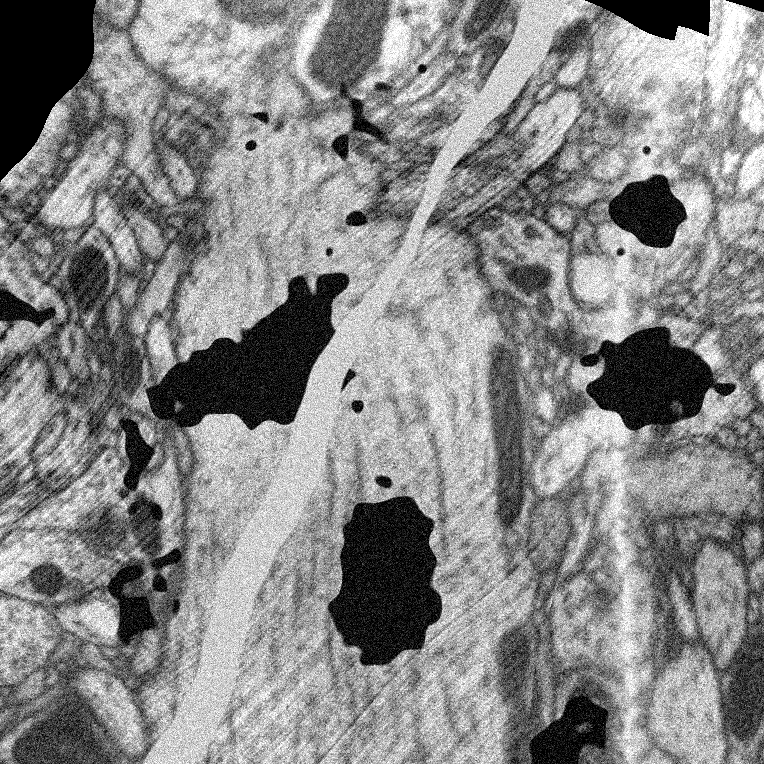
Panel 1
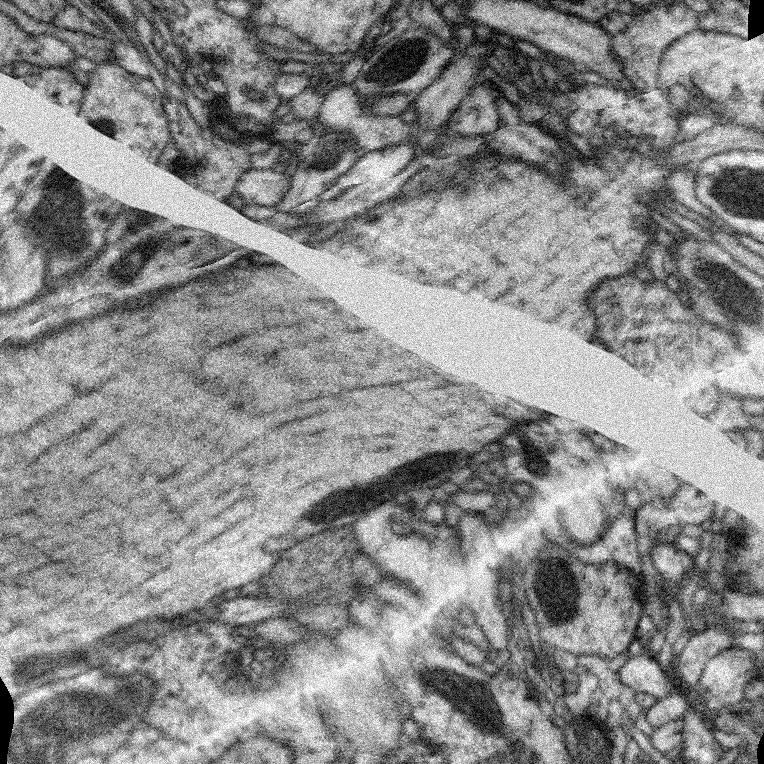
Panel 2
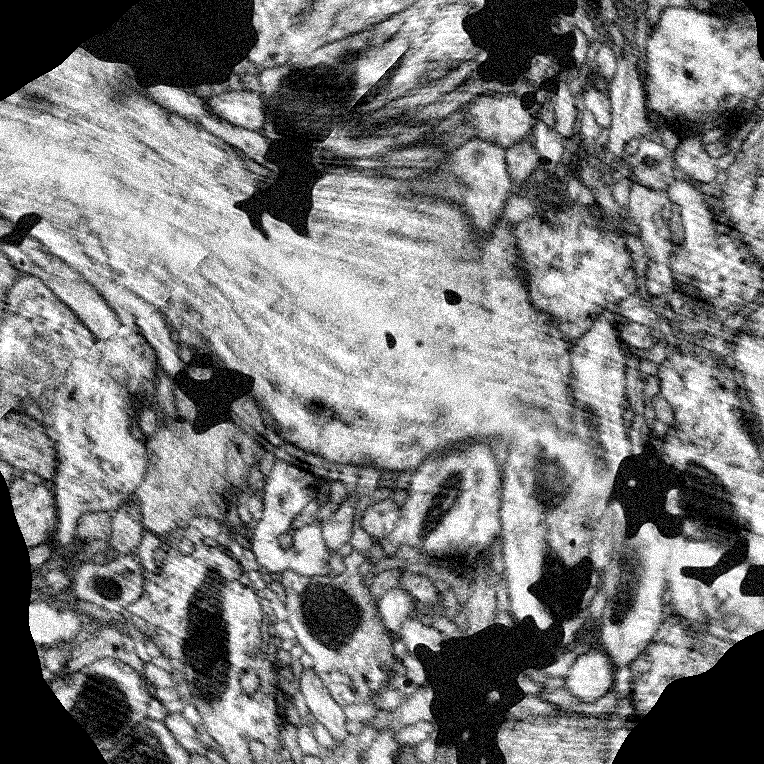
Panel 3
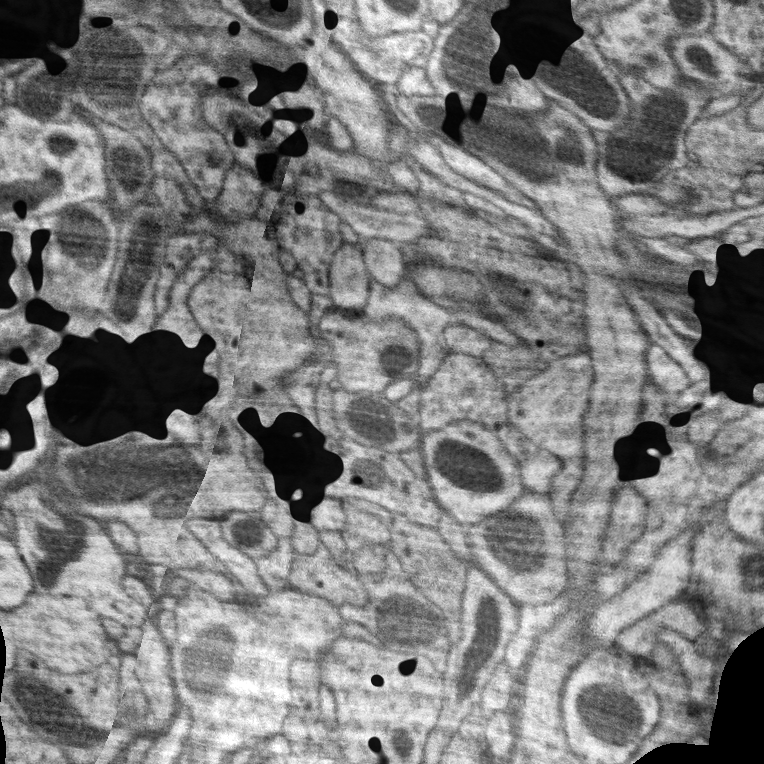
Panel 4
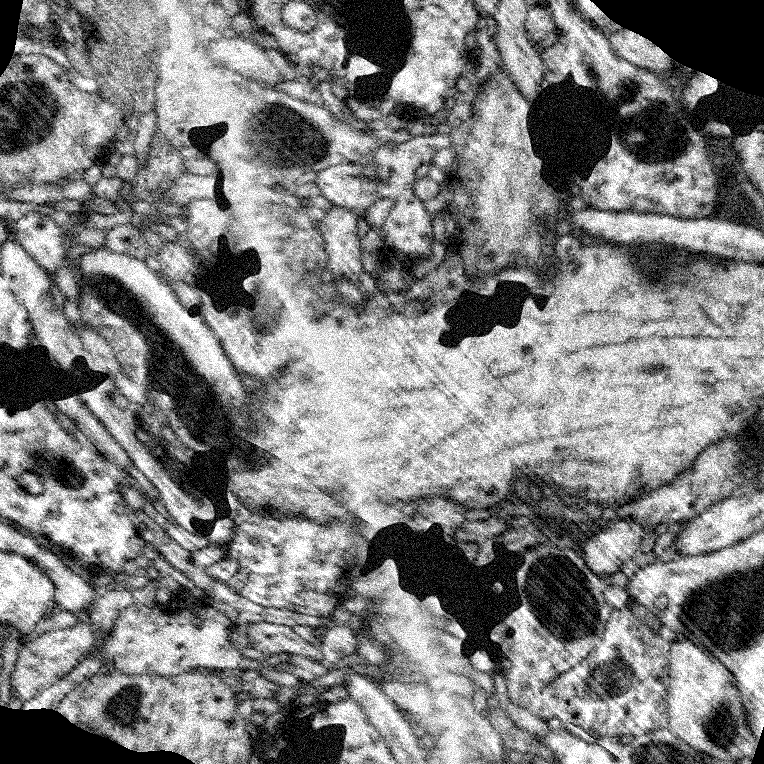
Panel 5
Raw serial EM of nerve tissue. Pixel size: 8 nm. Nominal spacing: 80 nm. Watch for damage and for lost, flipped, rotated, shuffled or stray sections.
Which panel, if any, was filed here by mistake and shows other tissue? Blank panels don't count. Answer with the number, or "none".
4

